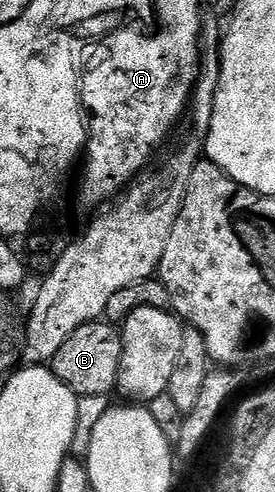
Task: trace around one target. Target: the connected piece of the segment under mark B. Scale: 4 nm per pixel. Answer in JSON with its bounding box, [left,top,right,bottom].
[49,319,123,397]

